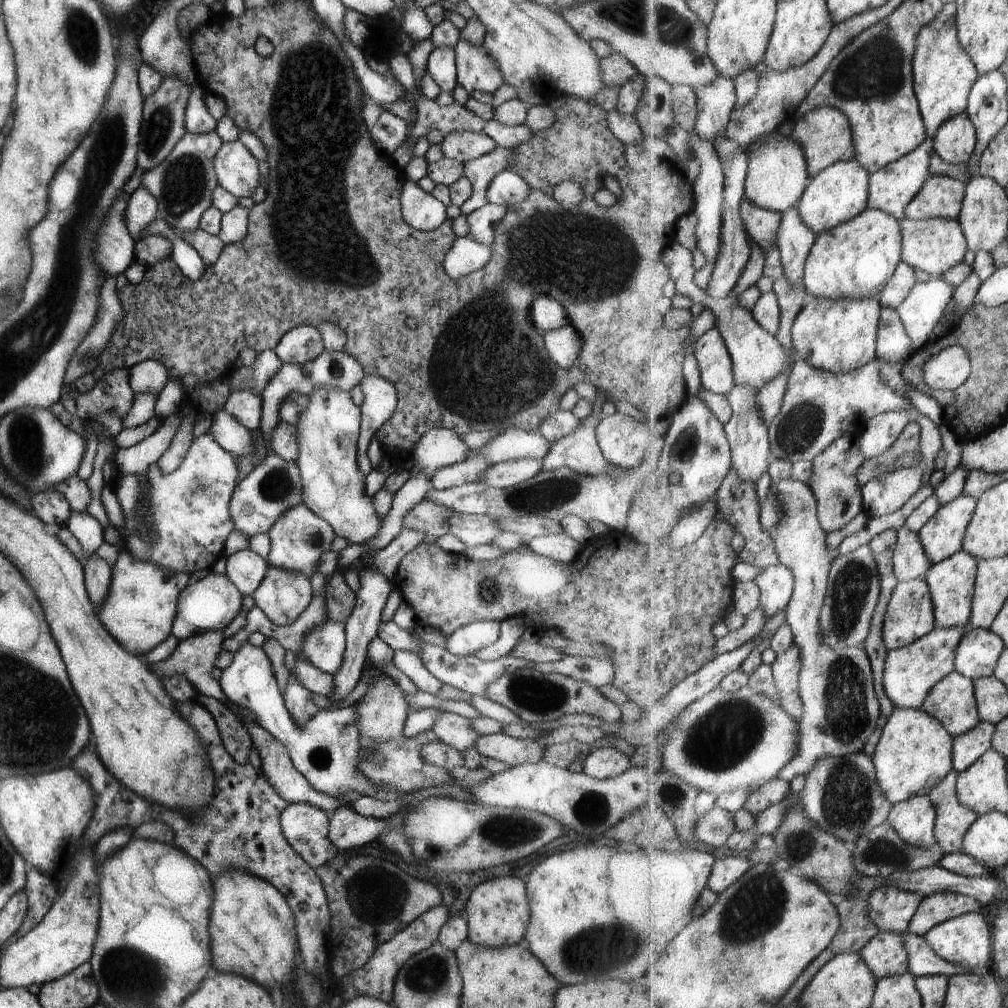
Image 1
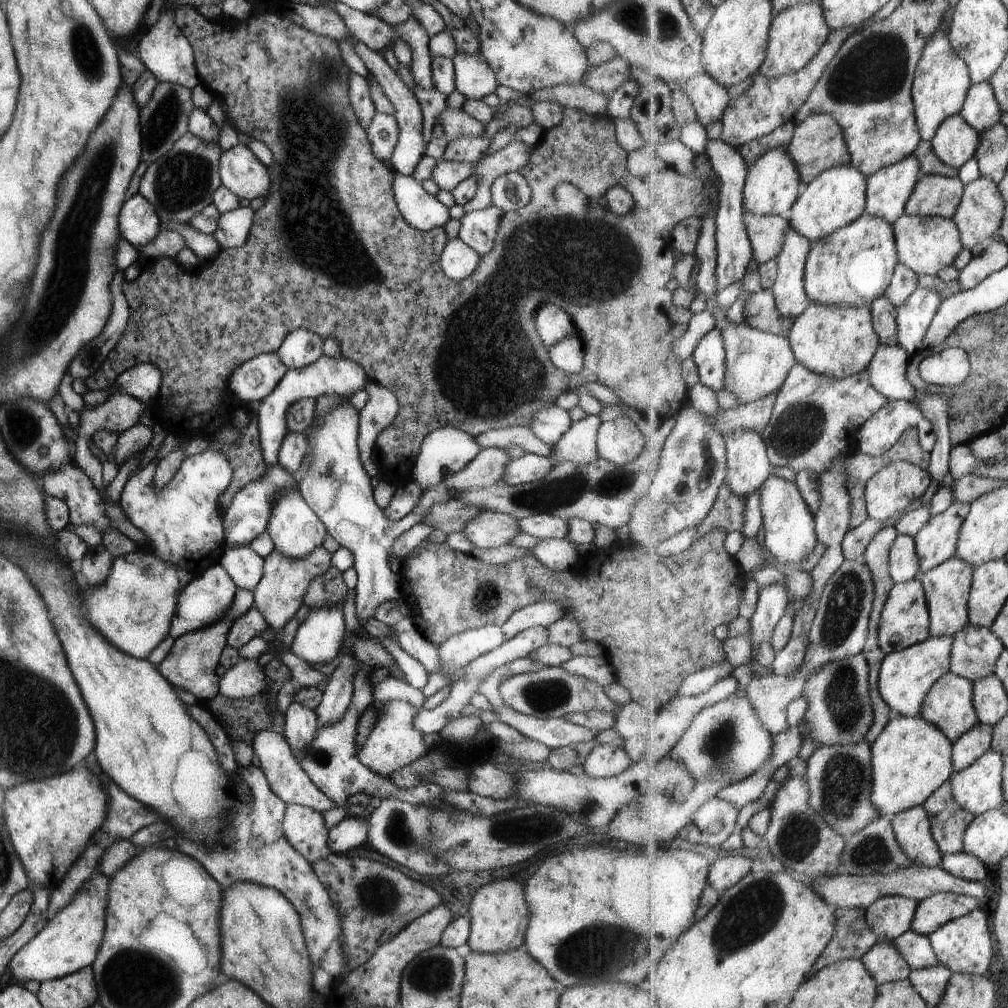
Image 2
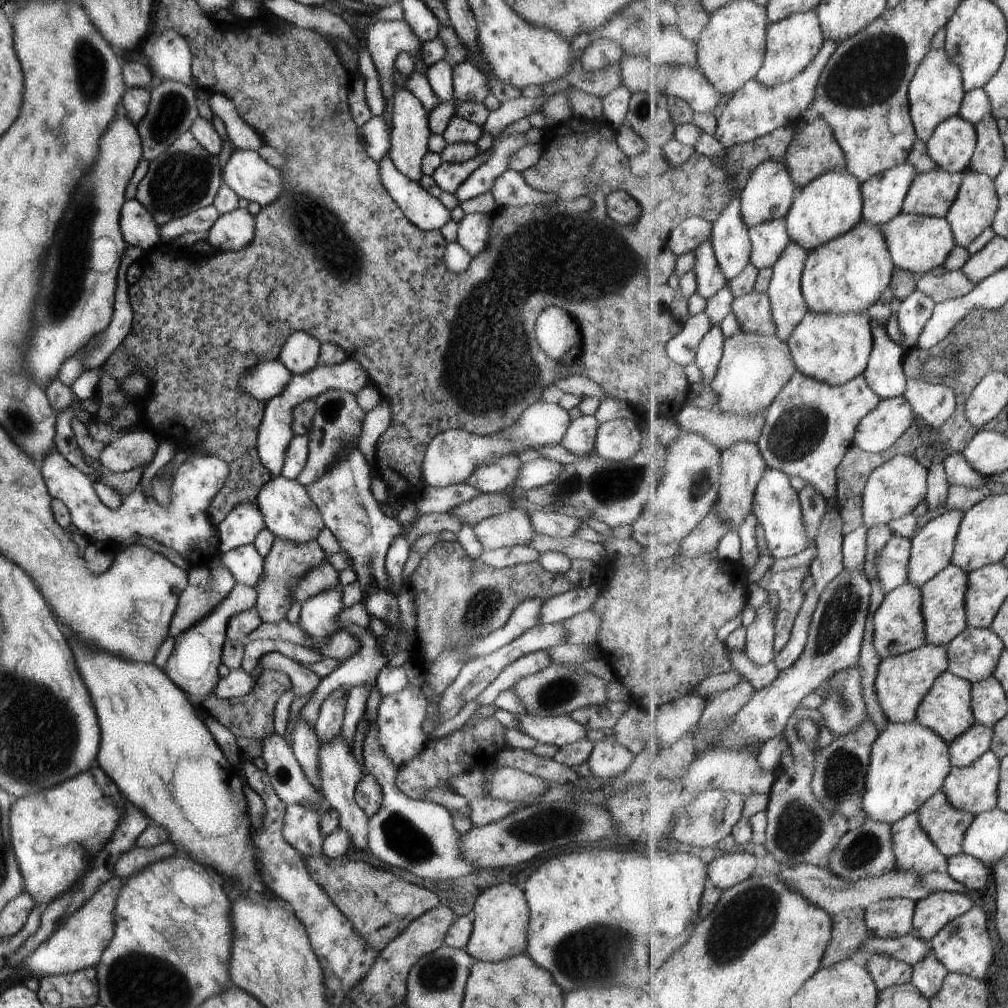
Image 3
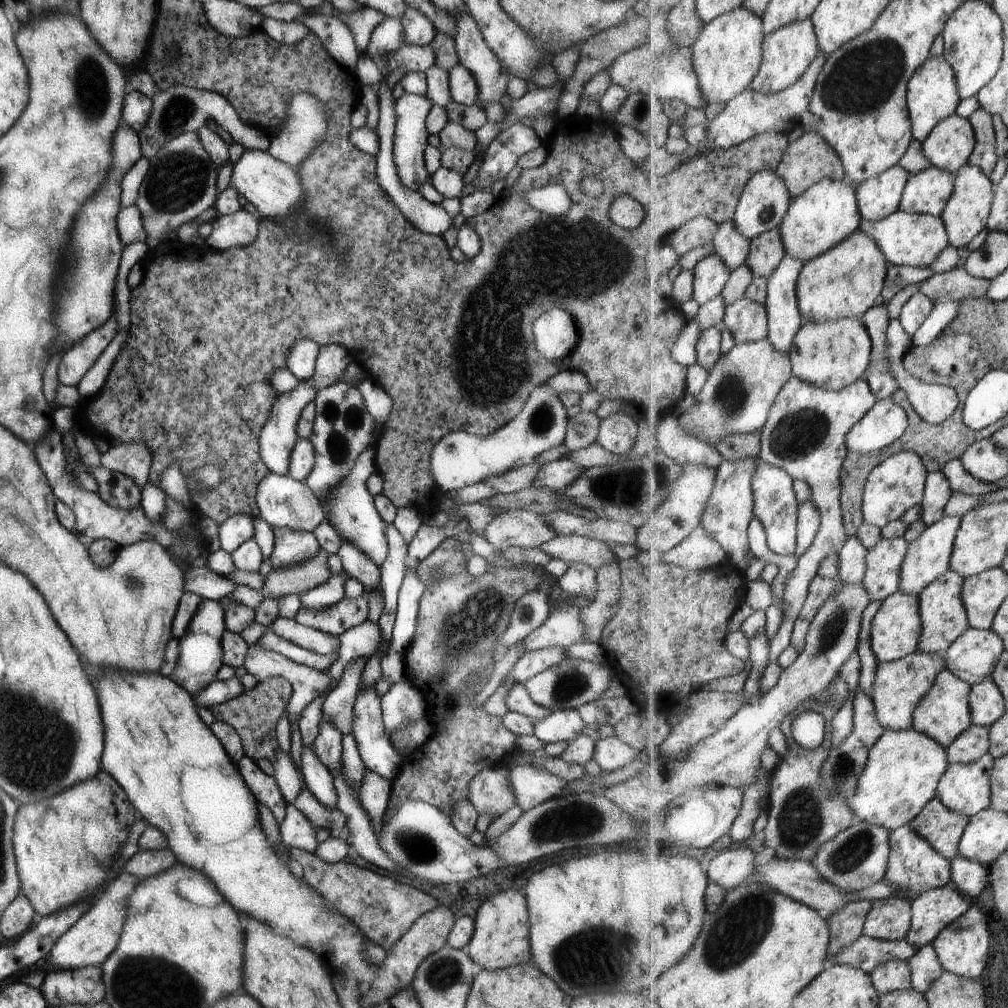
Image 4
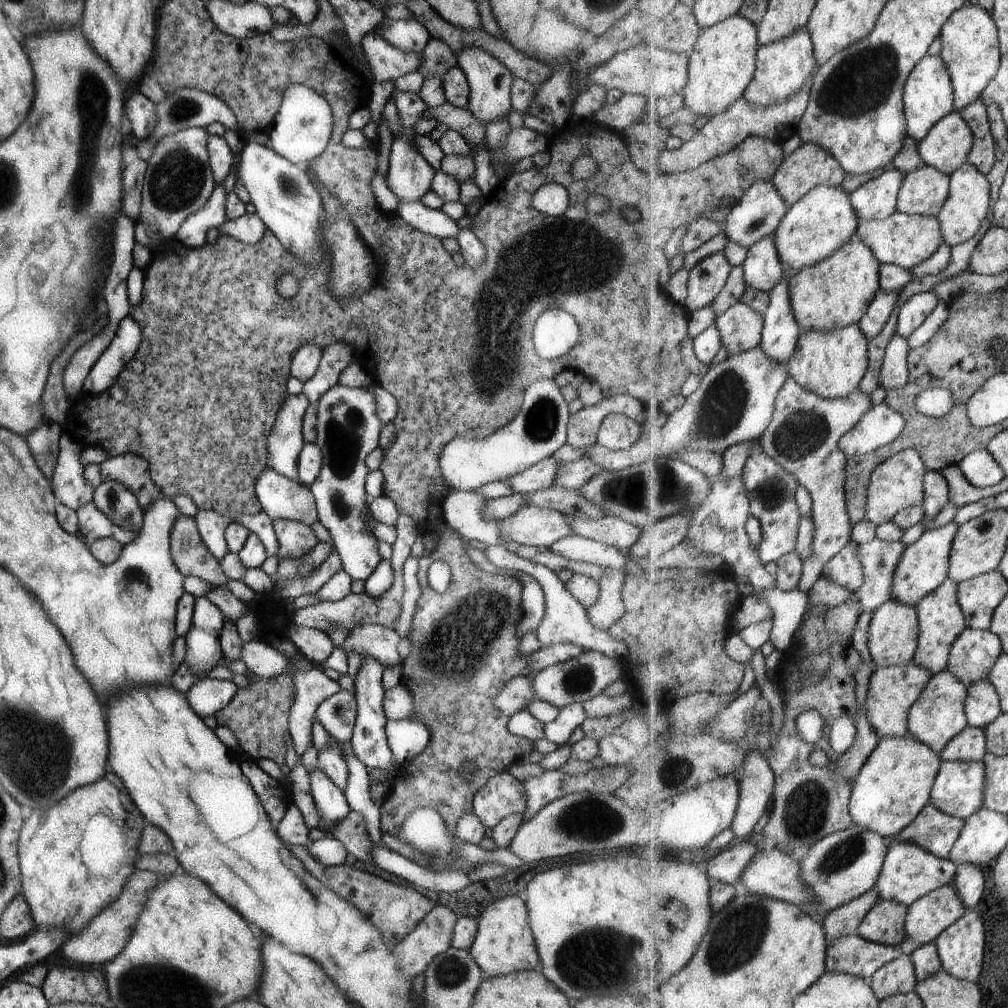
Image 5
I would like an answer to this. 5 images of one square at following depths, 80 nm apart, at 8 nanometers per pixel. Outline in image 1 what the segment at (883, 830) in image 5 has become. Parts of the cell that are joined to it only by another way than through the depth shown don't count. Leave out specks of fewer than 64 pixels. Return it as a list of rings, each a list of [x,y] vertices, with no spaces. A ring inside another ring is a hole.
[[[896,709],[872,757],[884,797],[892,805],[913,797],[927,797],[954,769],[954,739],[937,717],[922,709]]]

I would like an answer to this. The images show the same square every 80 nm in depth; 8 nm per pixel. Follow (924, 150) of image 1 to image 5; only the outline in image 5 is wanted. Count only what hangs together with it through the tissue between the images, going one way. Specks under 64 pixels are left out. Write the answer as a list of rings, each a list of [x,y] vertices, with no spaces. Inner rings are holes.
[[[893,167],[850,194],[860,222],[882,221],[898,211],[904,176],[899,169]]]

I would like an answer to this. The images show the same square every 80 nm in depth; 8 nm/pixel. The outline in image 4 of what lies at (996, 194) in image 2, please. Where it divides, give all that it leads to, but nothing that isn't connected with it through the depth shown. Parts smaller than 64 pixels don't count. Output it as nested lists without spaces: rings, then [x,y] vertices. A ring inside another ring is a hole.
[[[971,164],[965,165],[956,175],[953,196],[945,208],[944,215],[940,218],[944,221],[950,245],[961,249],[969,246],[969,242],[973,242],[977,234],[988,229],[989,218],[991,218],[996,199],[996,189],[987,174],[981,168]]]

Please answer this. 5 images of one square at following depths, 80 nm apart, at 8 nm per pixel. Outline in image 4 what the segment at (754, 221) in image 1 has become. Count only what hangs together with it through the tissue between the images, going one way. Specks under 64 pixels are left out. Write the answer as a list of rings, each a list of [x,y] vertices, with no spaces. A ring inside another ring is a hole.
[[[778,227],[752,240],[746,265],[753,271],[754,276],[765,278],[768,284],[785,255],[786,248]]]

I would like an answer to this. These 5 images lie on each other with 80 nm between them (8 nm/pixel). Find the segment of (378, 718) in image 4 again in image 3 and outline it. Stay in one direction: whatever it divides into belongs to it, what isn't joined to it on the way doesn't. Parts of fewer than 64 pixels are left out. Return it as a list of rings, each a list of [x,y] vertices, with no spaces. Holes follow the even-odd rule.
[[[376,721],[370,723],[362,741],[362,757],[362,768],[375,777],[382,790],[380,809],[368,818],[370,854],[381,862],[435,882],[453,880],[475,870],[474,866],[458,853],[460,840],[458,832],[451,825],[450,812],[437,803],[409,798],[394,785],[397,768],[380,749],[376,737]]]

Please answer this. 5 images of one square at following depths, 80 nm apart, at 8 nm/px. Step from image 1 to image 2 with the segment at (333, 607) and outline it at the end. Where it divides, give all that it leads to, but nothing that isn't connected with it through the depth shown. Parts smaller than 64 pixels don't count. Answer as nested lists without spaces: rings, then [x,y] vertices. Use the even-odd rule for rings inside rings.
[[[329,566],[323,574],[315,576],[307,586],[307,592],[303,594],[301,603],[308,608],[319,608],[319,606],[343,606],[343,598],[349,590],[343,583],[341,573],[333,566]]]

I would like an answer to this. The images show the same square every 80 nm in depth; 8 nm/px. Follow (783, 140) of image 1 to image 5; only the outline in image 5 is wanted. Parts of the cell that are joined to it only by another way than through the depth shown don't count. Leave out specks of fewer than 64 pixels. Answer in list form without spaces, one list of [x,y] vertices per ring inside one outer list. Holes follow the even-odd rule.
[[[772,181],[756,182],[730,210],[727,220],[722,224],[723,232],[730,241],[744,247],[752,247],[760,240],[776,234],[789,208],[789,202],[781,196]]]

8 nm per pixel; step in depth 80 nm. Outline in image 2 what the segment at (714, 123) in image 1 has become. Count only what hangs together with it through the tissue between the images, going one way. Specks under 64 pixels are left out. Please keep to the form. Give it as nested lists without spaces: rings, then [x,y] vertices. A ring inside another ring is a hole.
[[[710,75],[695,76],[685,82],[668,82],[673,91],[680,91],[689,96],[697,114],[697,121],[701,126],[709,126],[713,122],[722,122],[725,110],[730,108],[729,88],[717,82]]]

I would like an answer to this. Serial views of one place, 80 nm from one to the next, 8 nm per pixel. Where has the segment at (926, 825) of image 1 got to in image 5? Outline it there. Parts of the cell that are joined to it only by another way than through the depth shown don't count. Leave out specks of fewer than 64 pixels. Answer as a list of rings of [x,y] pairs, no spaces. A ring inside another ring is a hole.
[[[913,842],[889,843],[890,849],[876,887],[880,891],[881,901],[897,901],[909,908],[920,898],[934,890],[953,885],[958,866],[949,859],[942,859]]]

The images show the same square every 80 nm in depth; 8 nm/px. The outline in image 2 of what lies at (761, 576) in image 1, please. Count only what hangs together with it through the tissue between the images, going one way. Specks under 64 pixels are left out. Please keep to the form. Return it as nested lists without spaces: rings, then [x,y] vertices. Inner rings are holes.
[[[769,584],[759,592],[759,602],[750,619],[752,656],[763,667],[769,669],[776,660],[777,653],[771,646],[771,638],[777,624],[785,616],[789,607],[789,594],[785,584]]]

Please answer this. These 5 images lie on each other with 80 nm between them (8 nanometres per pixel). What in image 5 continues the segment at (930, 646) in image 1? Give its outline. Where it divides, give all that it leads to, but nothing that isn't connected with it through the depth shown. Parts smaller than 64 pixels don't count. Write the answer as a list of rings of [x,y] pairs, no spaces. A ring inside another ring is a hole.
[[[915,660],[894,667],[877,667],[871,675],[866,705],[867,718],[880,739],[909,735],[908,716],[933,674],[917,665]]]

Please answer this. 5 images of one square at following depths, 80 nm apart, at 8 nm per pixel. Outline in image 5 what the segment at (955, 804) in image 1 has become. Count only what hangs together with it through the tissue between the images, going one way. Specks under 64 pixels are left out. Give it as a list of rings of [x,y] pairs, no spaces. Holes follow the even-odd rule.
[[[929,803],[917,815],[915,822],[910,824],[904,831],[901,831],[896,837],[892,838],[891,842],[907,843],[911,841],[915,845],[923,847],[927,852],[933,853],[935,856],[942,859],[949,859],[949,855],[955,848],[956,842],[960,839],[960,834],[964,830],[965,821],[966,819],[962,819],[961,817],[949,816]]]

